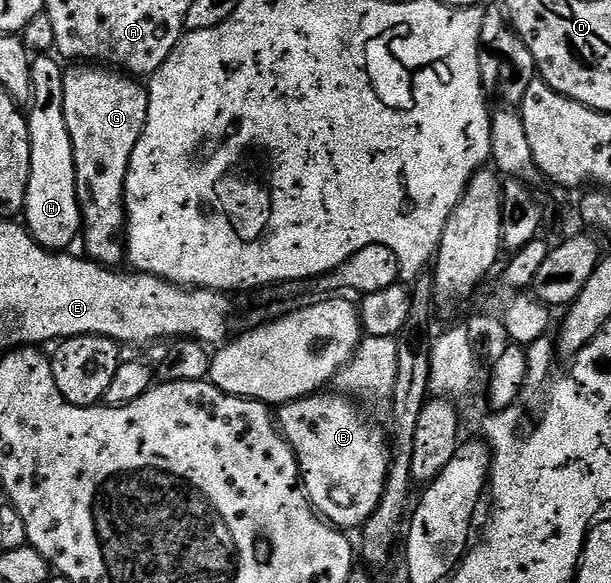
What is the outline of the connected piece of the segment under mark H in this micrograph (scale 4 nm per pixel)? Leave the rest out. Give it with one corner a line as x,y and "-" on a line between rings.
41,53
31,65
31,91
33,98
27,104
29,144
31,145
31,165
25,194
23,223
33,240
48,251
64,252
73,242
77,243
82,234
81,211
77,200
77,174
75,173
75,153
71,145
71,133
67,133
67,117
63,113
63,81
66,68
52,54

